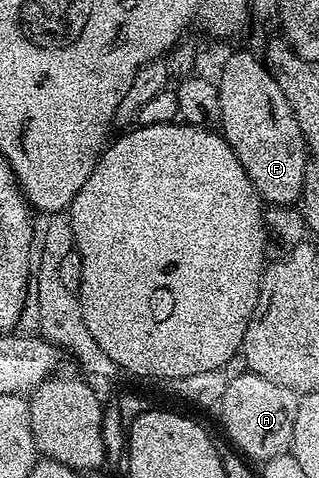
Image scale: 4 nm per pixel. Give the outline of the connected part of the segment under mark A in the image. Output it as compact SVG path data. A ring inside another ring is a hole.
M246 374L227 380L225 397L221 397L217 414L223 422L230 446L248 460L262 461L290 452L293 425L297 421L300 396L277 381L265 381L260 375Z

